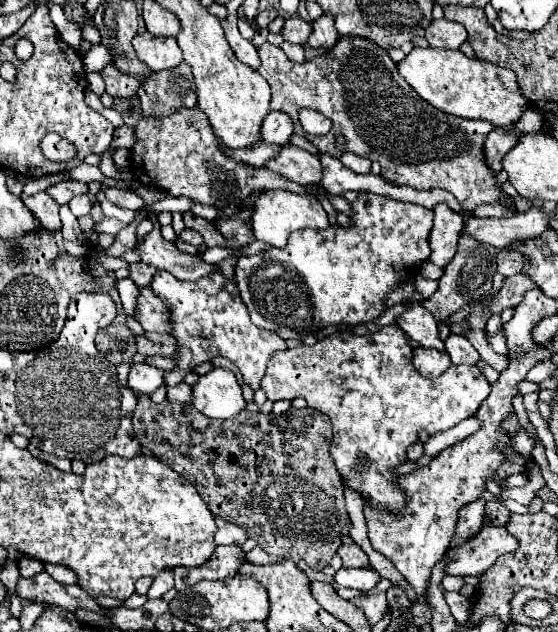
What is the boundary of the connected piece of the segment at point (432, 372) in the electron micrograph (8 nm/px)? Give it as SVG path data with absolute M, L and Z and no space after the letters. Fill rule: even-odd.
M416 347L414 349L412 363L428 379L440 377L448 369L448 365L452 365L448 353L440 353L436 349L426 349L426 347Z

